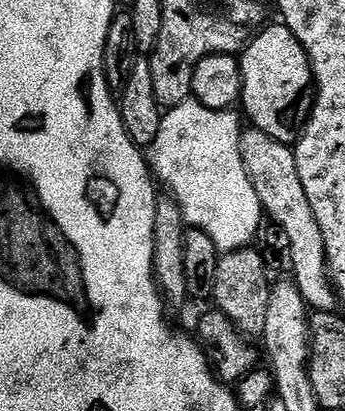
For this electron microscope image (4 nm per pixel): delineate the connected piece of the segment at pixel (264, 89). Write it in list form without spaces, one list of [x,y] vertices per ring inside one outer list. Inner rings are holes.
[[[268,23],[253,36],[238,58],[243,116],[248,116],[252,120],[249,122],[270,135],[270,139],[295,146],[302,119],[307,118],[310,112],[310,90],[314,85],[312,65],[308,62],[302,43],[298,43],[296,36],[283,23]]]

